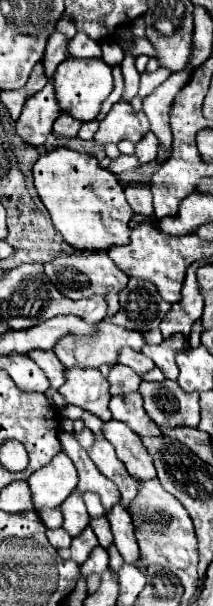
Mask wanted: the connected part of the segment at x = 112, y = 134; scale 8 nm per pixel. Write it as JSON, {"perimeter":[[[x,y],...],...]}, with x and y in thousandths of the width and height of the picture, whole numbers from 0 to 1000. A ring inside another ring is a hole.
{"perimeter":[[[554,167],[516,180],[488,200],[469,200],[469,213],[441,223],[451,236],[563,236],[573,229],[648,236],[704,216],[704,203],[676,183],[629,183],[601,167]]]}

